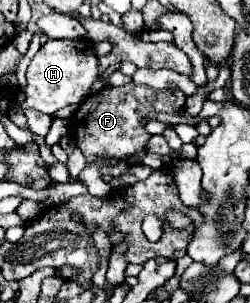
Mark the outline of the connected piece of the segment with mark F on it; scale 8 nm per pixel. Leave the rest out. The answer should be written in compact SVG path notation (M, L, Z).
M133 82L121 88L105 86L101 92L95 92L81 102L71 122L71 136L85 154L87 162L93 162L93 158L99 154L111 158L123 158L143 150L147 140L151 138L145 132L145 122L149 114L181 112L183 106L185 106L183 92L159 92L149 86L137 86Z

